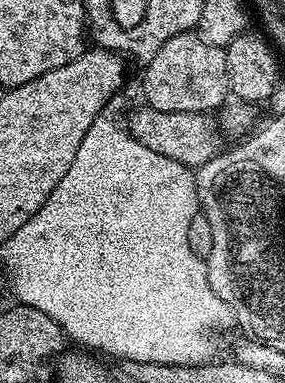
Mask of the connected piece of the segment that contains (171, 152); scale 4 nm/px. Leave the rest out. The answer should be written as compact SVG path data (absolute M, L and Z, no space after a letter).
M142 104L140 108L130 115L127 128L135 139L139 139L139 143L143 143L143 147L151 147L151 151L187 165L193 171L222 152L222 130L214 118L212 121L209 113L168 113L152 109L147 104Z

